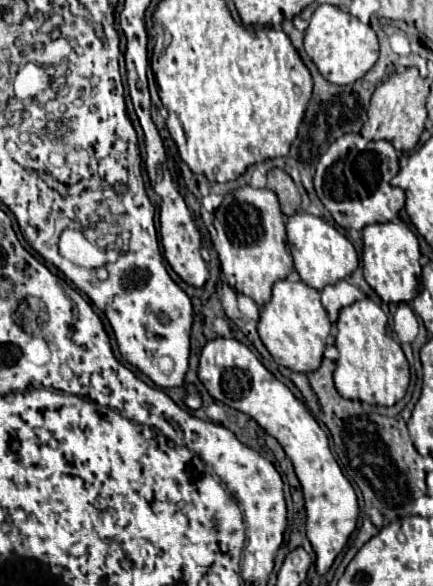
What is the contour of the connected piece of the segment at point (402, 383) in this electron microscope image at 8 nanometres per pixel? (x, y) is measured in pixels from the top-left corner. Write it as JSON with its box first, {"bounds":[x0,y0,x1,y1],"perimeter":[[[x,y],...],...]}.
{"bounds":[334,299,410,407],"perimeter":[[[372,299],[356,301],[340,311],[336,321],[338,359],[334,369],[334,385],[344,399],[358,399],[370,405],[392,407],[404,397],[410,383],[410,367],[400,343],[390,337],[386,325],[386,313]]]}

